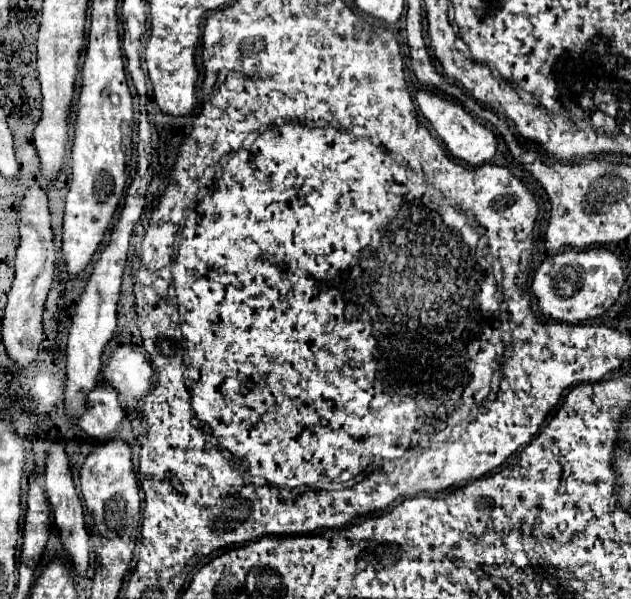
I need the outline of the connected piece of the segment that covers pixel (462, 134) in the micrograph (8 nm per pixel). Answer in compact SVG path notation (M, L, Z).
M418 90L416 94L416 102L420 106L420 112L428 118L428 122L432 124L432 128L436 130L438 138L444 142L446 150L450 152L452 158L466 162L468 166L476 168L486 164L494 152L496 152L496 136L492 130L488 130L486 126L482 126L478 120L474 120L460 104L450 102L446 98L442 98L440 94L434 92L426 92L426 90Z

